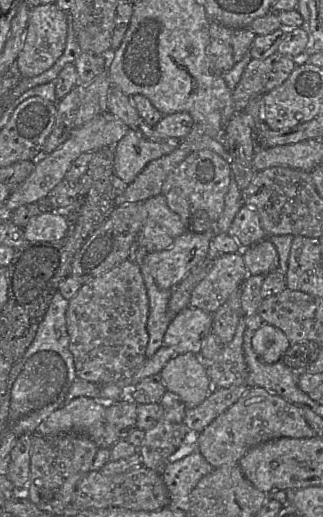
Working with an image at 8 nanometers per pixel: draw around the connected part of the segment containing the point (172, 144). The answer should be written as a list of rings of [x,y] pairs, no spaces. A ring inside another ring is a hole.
[[[129,130],[120,141],[113,145],[114,174],[128,184],[149,162],[170,154],[179,144],[180,139],[152,141]]]

